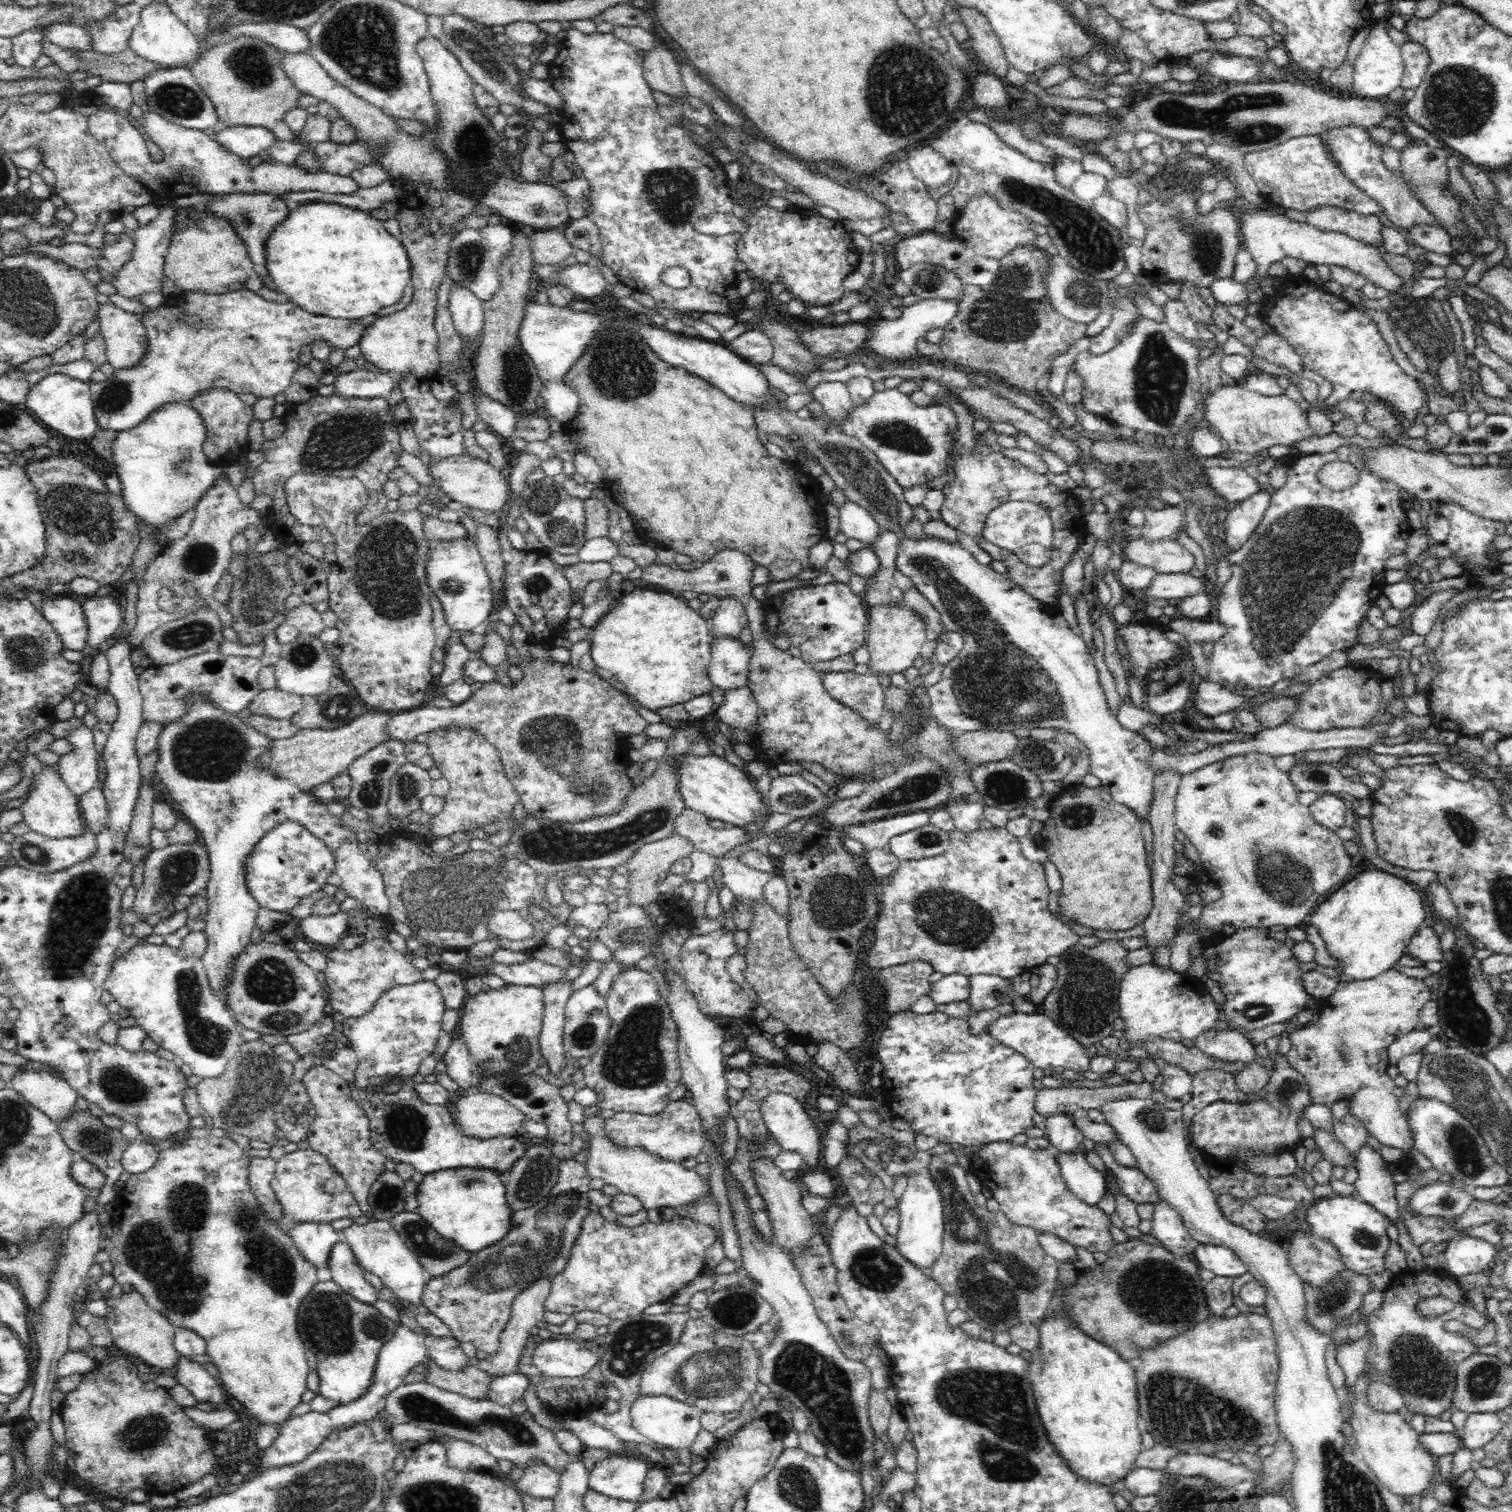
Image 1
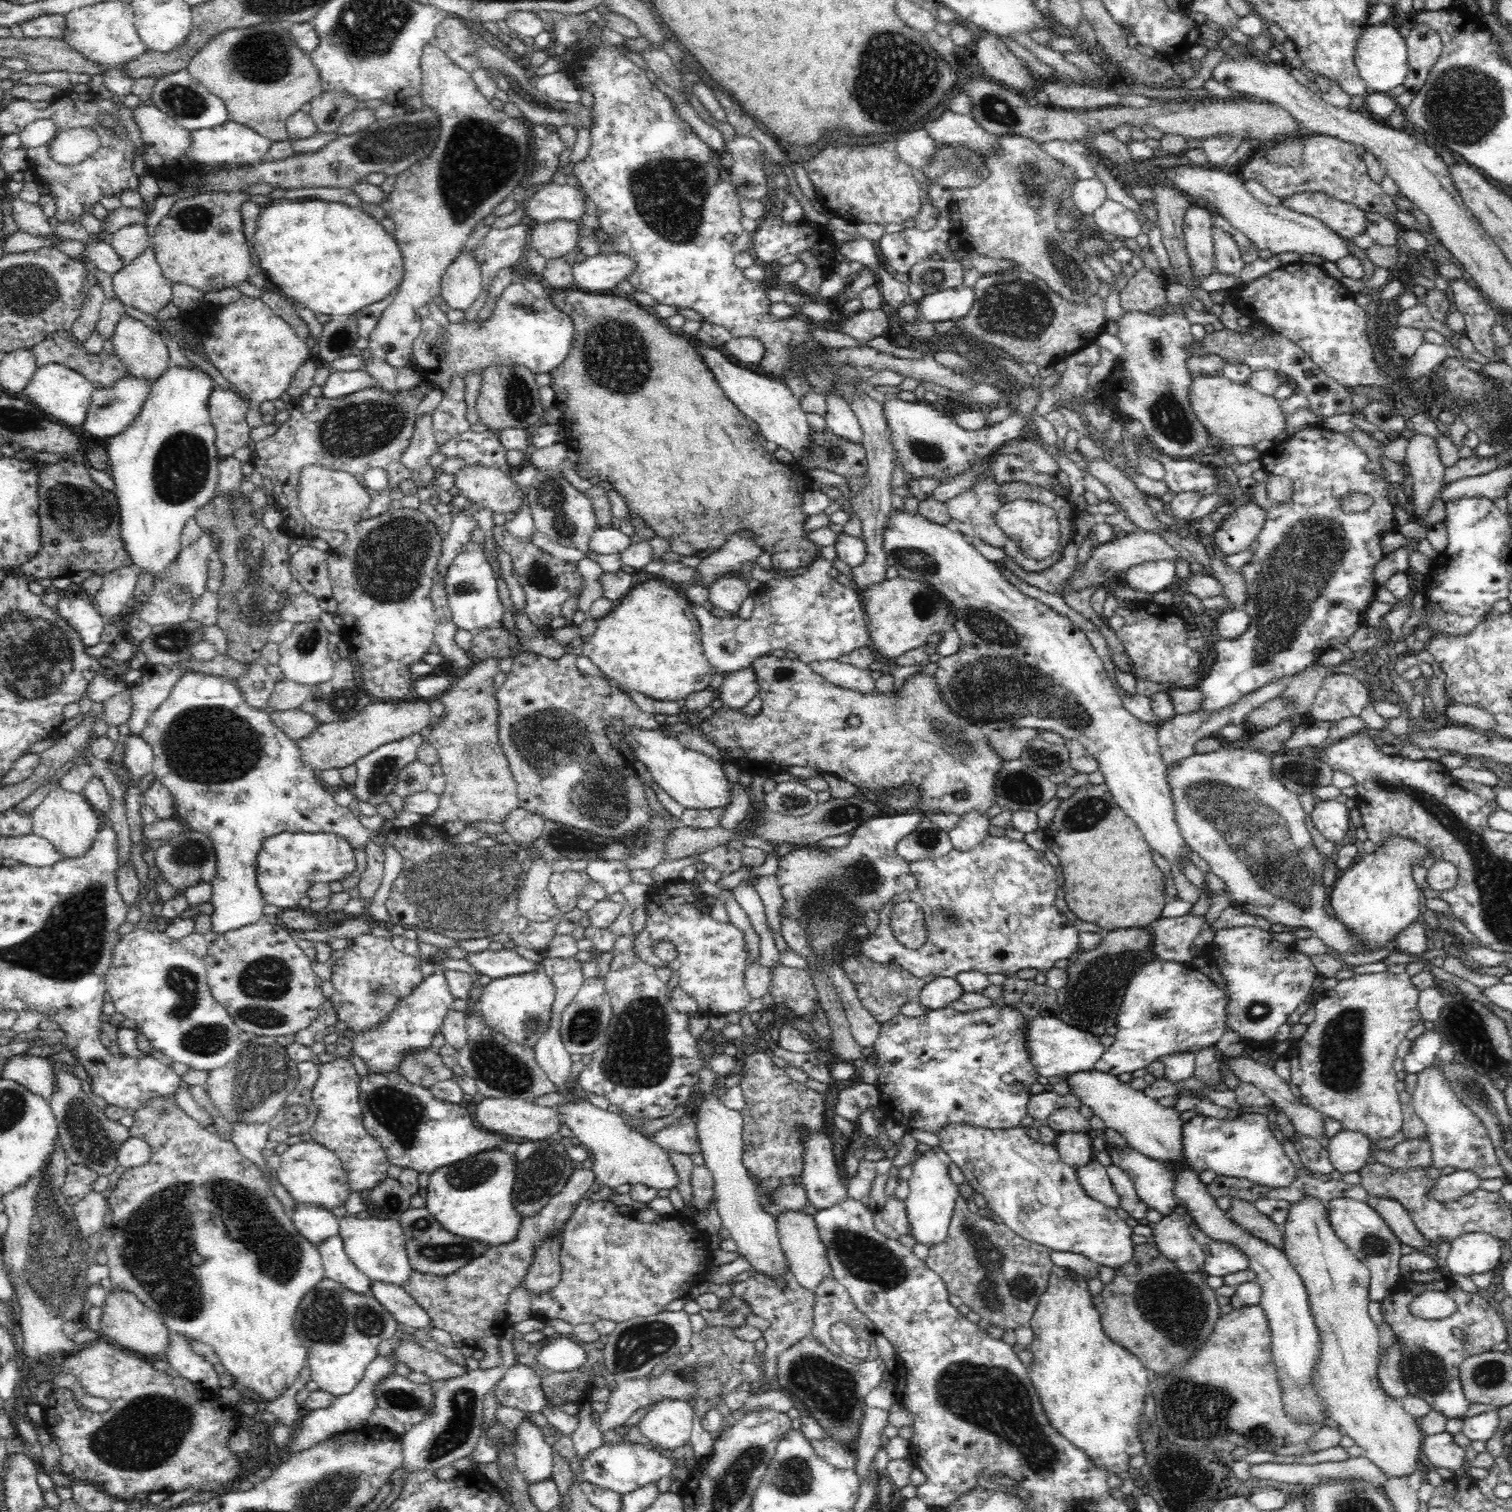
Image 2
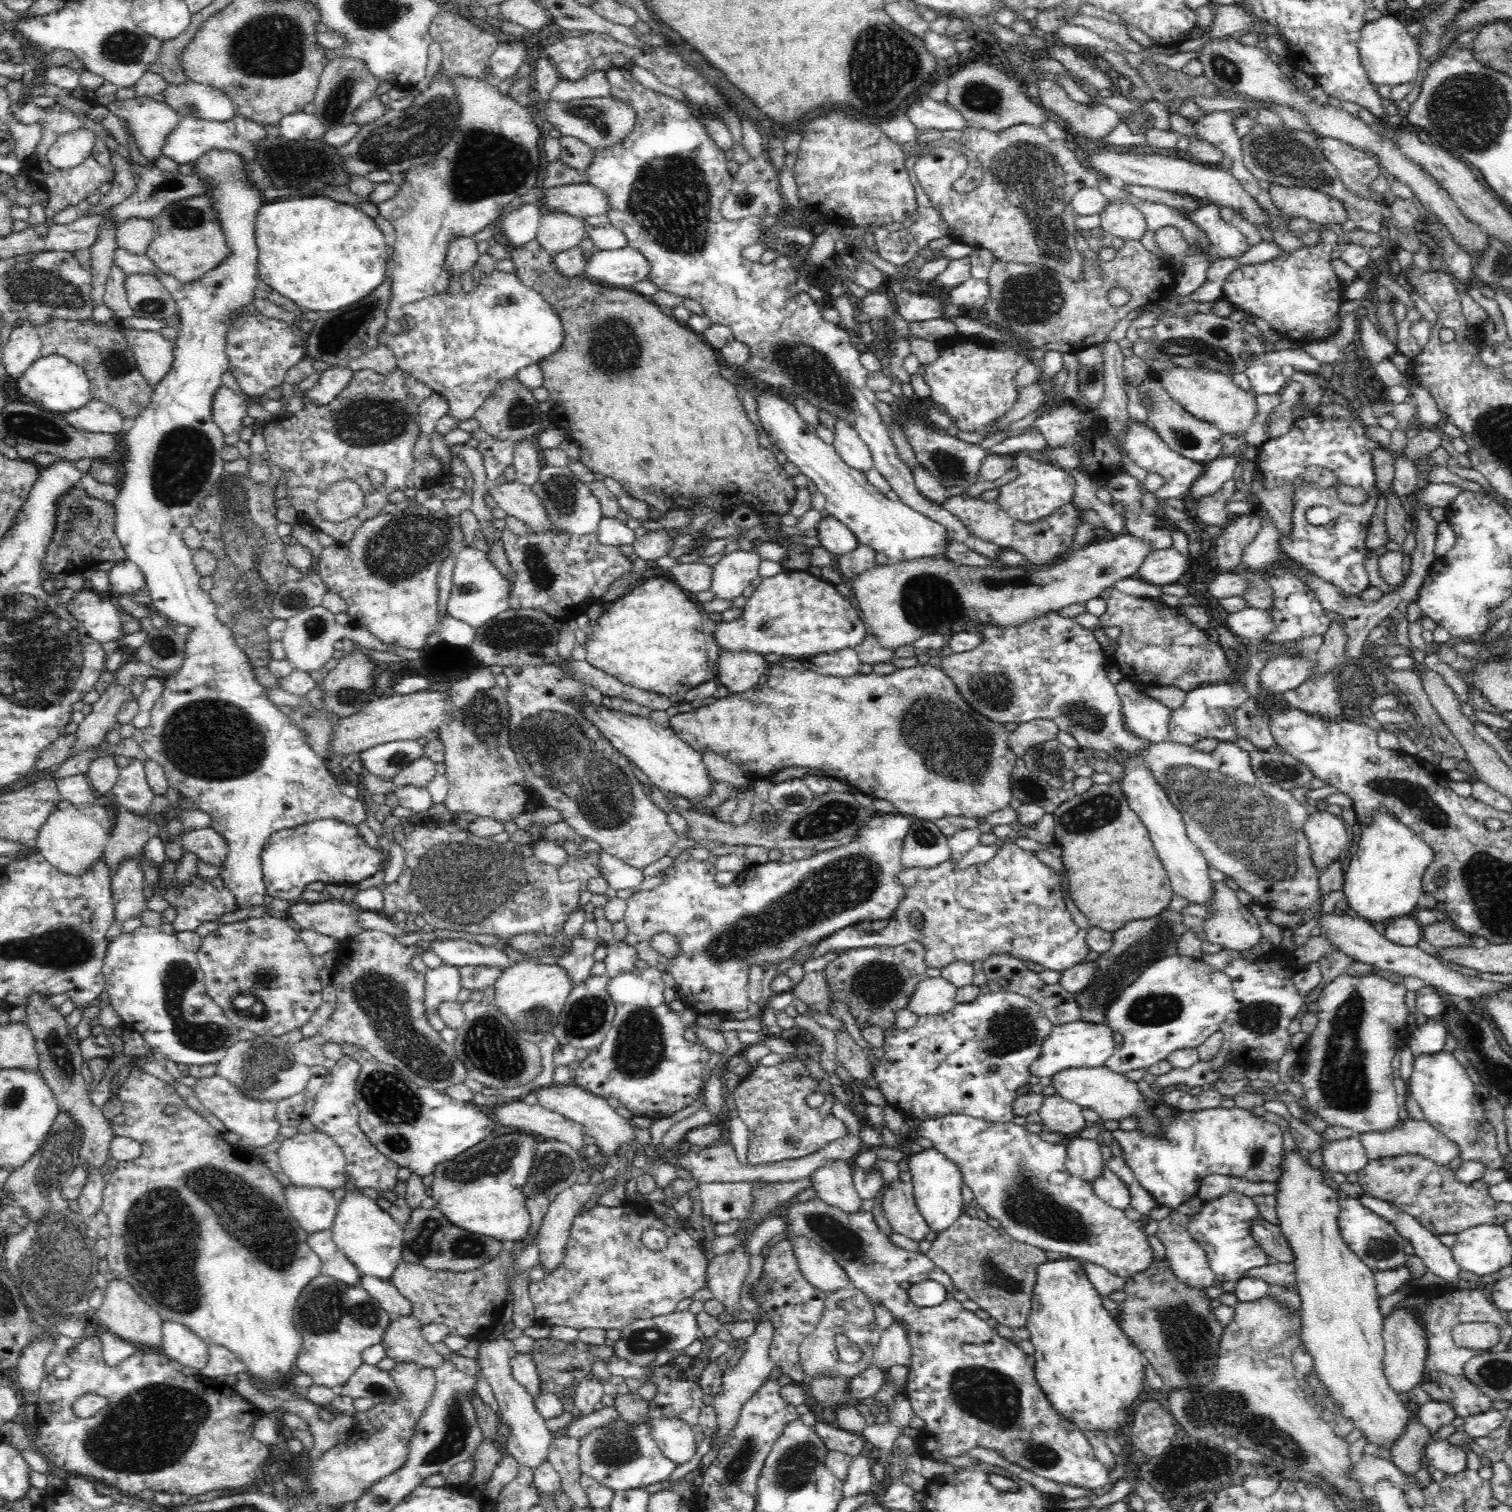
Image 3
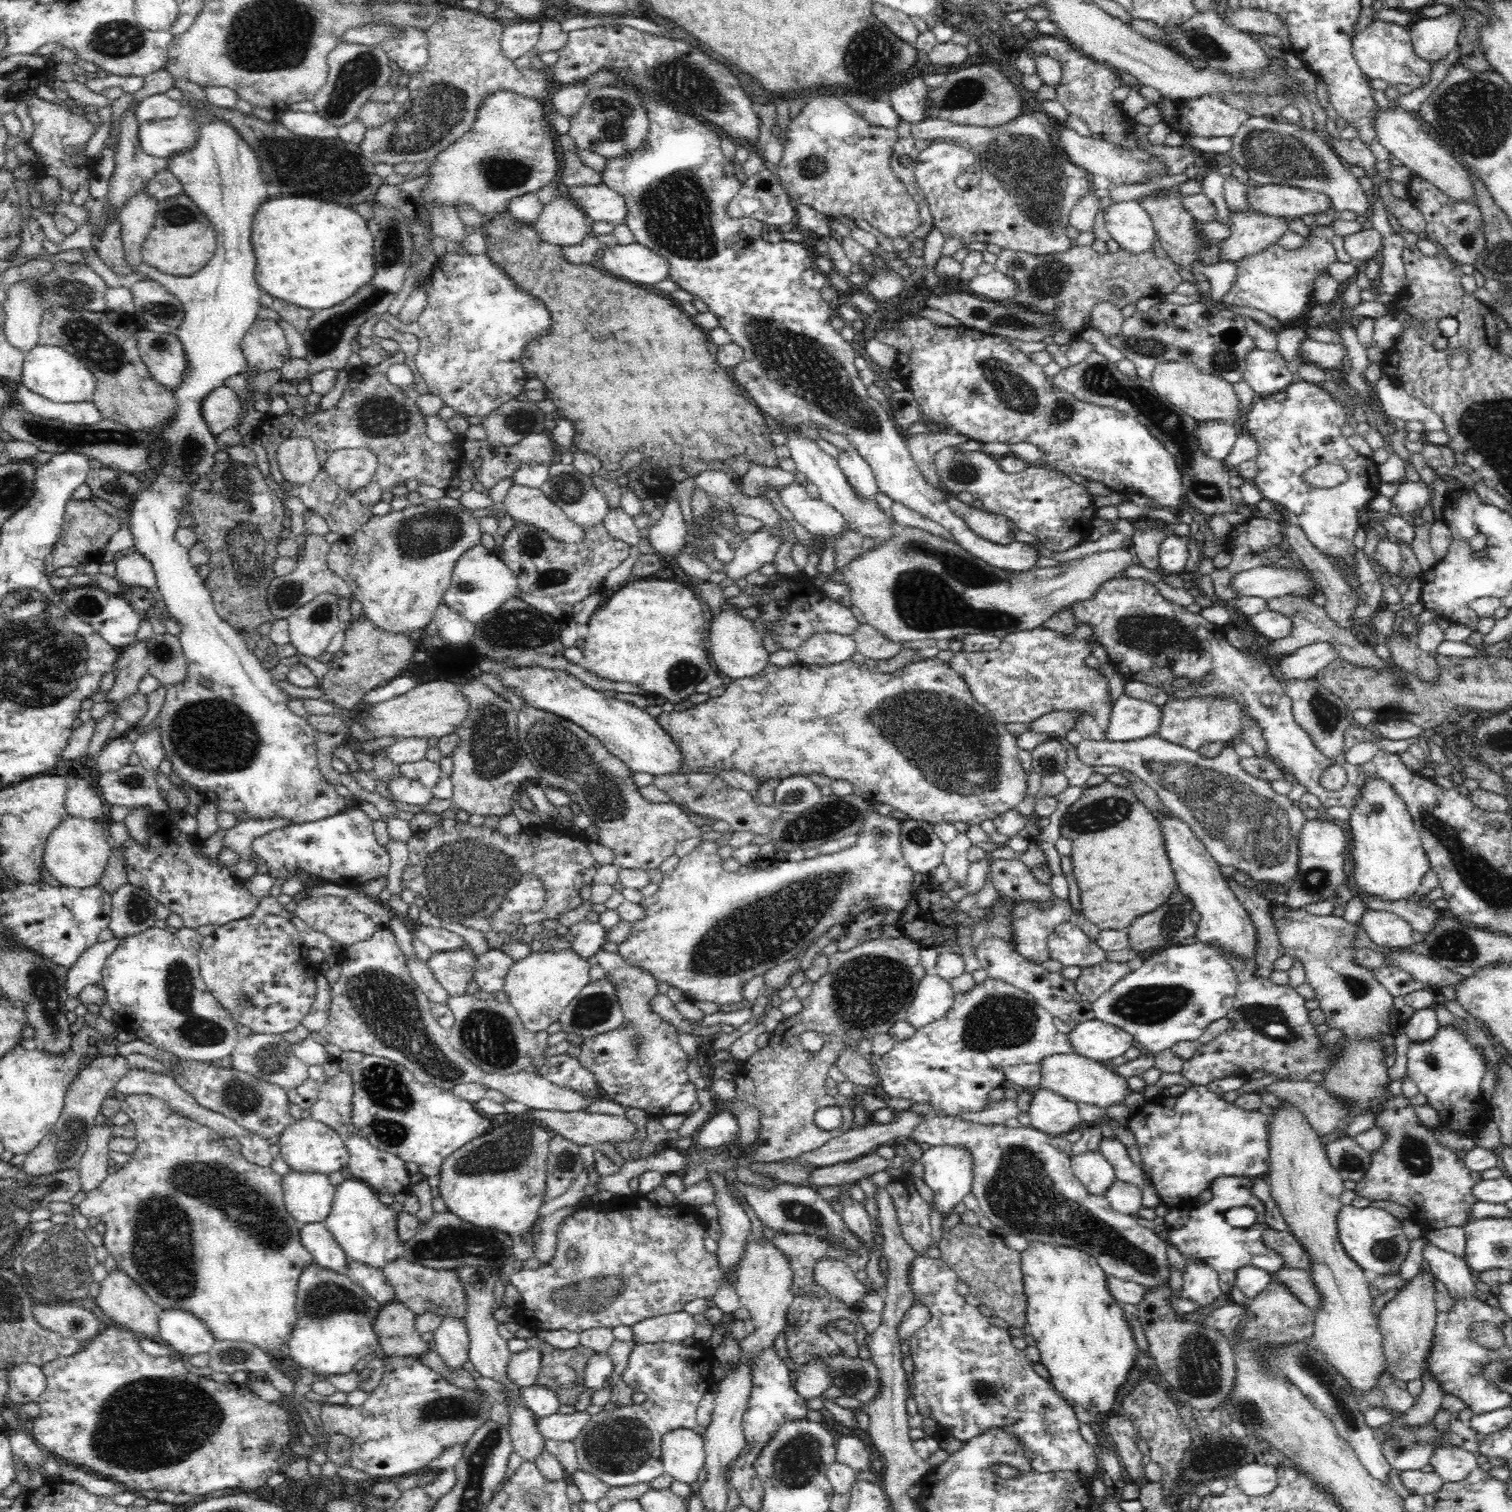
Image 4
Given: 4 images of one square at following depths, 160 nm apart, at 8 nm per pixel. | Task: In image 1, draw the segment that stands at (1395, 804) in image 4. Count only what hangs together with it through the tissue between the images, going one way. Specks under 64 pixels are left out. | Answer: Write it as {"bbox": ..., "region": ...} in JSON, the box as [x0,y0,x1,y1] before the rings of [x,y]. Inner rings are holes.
{"bbox":[1308,870,1426,981],"region":[[[1366,870],[1352,877],[1342,888],[1338,888],[1328,900],[1318,906],[1308,922],[1309,925],[1318,928],[1318,933],[1326,942],[1326,949],[1336,960],[1340,960],[1338,972],[1342,974],[1342,980],[1363,981],[1376,978],[1380,973],[1386,973],[1398,958],[1406,954],[1412,938],[1420,929],[1420,925],[1426,918],[1422,896],[1412,888],[1404,877],[1397,877],[1382,870]]]}

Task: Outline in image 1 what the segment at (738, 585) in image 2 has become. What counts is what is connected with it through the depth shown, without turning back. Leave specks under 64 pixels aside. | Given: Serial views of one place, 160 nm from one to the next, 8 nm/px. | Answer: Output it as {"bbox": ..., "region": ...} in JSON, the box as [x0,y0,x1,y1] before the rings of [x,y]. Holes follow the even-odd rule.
{"bbox":[709,597,748,639],"region":[[[719,597],[719,607],[709,619],[711,639],[718,637],[738,638],[748,623],[745,606],[734,597]]]}

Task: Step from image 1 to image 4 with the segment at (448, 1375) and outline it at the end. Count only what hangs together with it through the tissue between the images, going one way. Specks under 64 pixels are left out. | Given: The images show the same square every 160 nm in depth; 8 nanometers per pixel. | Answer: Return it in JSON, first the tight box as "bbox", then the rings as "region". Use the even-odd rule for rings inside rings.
{"bbox":[372,1300,432,1359],"region":[[[398,1300],[381,1304],[378,1317],[372,1322],[384,1357],[402,1356],[415,1359],[432,1349],[415,1327],[412,1310]]]}

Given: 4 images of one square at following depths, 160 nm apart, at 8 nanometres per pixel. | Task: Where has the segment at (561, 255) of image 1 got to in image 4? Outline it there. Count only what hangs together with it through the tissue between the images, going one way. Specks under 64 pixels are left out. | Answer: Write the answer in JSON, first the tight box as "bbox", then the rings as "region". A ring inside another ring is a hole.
{"bbox":[533,194,593,246],"region":[[[560,194],[543,205],[542,212],[533,224],[542,240],[560,246],[580,244],[580,241],[592,233],[593,221],[570,201],[570,197]]]}

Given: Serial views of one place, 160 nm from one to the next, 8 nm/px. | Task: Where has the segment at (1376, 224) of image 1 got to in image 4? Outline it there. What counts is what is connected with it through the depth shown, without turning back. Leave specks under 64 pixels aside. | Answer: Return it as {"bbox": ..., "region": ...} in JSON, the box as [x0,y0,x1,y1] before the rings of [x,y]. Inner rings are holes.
{"bbox":[1247,184,1330,218],"region":[[[1262,184],[1247,188],[1250,211],[1286,218],[1311,218],[1330,206],[1328,195],[1312,190],[1291,188],[1278,184]]]}

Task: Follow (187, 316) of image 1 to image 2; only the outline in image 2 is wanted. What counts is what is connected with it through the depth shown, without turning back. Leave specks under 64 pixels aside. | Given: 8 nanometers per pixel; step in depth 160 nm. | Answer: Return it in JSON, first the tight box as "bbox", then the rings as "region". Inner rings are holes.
{"bbox":[84,296,310,438],"region":[[[242,296],[242,300],[222,305],[220,314],[206,322],[206,338],[202,338],[206,356],[222,372],[228,382],[238,386],[250,397],[246,415],[248,426],[253,429],[264,425],[260,405],[287,391],[296,371],[310,358],[307,343],[294,333],[294,330],[262,300]],[[130,375],[117,379],[112,387],[102,387],[95,390],[91,397],[91,404],[84,420],[84,429],[92,437],[108,438],[115,434],[124,433],[128,426],[135,422],[136,416],[143,410],[144,402],[148,400],[152,392],[153,381],[150,379],[140,379]]]}

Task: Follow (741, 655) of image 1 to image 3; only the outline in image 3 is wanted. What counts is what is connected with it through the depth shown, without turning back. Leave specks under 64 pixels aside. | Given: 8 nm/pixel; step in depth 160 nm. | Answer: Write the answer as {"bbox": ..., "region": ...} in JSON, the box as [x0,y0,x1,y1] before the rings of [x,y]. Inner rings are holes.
{"bbox":[714,570,867,660],"region":[[[787,570],[770,578],[763,578],[756,590],[747,598],[742,616],[736,618],[734,622],[724,621],[724,624],[716,626],[714,636],[718,646],[724,648],[722,652],[730,654],[752,652],[762,655],[772,652],[782,657],[792,656],[798,660],[800,657],[812,658],[816,657],[816,654],[834,654],[848,647],[855,648],[867,636],[867,627],[861,619],[855,601],[840,595],[836,584],[822,577],[816,577],[808,570]]]}

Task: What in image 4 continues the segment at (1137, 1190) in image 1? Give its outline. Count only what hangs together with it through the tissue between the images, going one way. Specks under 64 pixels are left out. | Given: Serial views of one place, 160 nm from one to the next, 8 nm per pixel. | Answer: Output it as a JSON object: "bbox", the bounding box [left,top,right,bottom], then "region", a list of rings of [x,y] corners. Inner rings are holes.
{"bbox":[1126,1085,1269,1207],"region":[[[1192,1085],[1187,1088],[1183,1093],[1175,1097],[1167,1096],[1166,1094],[1157,1094],[1155,1097],[1146,1099],[1145,1103],[1132,1113],[1130,1124],[1126,1128],[1130,1128],[1136,1138],[1138,1138],[1138,1148],[1142,1152],[1142,1158],[1144,1158],[1144,1172],[1148,1175],[1150,1181],[1154,1182],[1154,1188],[1158,1190],[1161,1202],[1168,1207],[1180,1206],[1180,1202],[1186,1199],[1196,1198],[1204,1190],[1211,1186],[1214,1180],[1218,1180],[1220,1177],[1231,1176],[1231,1177],[1260,1177],[1265,1176],[1268,1172],[1269,1163],[1269,1149],[1268,1147],[1268,1131],[1269,1131],[1269,1113],[1267,1110],[1261,1111],[1247,1111],[1243,1108],[1237,1107],[1235,1103],[1224,1101],[1220,1095],[1211,1092],[1208,1087],[1200,1085]]]}

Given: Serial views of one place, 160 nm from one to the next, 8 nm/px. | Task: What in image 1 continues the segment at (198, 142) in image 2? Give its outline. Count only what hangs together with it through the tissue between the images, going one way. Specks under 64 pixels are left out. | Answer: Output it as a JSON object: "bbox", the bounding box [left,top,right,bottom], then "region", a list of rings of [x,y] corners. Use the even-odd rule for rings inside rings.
{"bbox":[214,126,277,158],"region":[[[229,126],[218,130],[214,139],[228,152],[240,158],[261,155],[277,141],[270,129],[260,126]]]}

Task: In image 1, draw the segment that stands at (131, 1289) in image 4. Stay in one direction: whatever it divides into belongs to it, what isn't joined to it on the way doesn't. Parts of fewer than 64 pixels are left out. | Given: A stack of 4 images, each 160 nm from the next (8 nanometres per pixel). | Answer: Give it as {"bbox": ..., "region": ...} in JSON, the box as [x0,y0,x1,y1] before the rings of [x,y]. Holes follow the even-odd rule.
{"bbox":[103,1291,181,1372],"region":[[[136,1291],[122,1293],[121,1296],[110,1297],[106,1300],[107,1312],[103,1316],[110,1329],[113,1340],[113,1349],[119,1353],[128,1352],[134,1354],[140,1360],[144,1360],[150,1368],[160,1368],[166,1372],[174,1364],[178,1364],[181,1358],[174,1345],[175,1328],[168,1318],[154,1310],[146,1299]]]}

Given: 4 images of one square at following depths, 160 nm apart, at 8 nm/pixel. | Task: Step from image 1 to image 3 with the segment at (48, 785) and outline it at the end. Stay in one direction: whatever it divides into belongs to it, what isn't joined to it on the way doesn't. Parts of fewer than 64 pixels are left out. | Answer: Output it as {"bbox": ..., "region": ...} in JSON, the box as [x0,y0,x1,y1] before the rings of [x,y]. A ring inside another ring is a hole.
{"bbox":[37,799,112,875],"region":[[[58,799],[52,806],[48,818],[40,826],[37,835],[37,852],[60,873],[64,875],[82,875],[103,856],[112,830],[111,809],[97,803],[85,803],[76,806],[75,803]]]}

